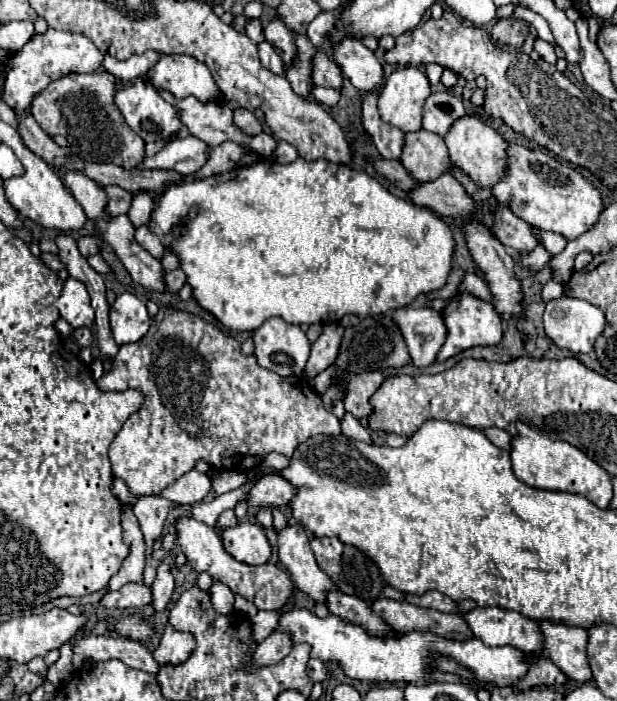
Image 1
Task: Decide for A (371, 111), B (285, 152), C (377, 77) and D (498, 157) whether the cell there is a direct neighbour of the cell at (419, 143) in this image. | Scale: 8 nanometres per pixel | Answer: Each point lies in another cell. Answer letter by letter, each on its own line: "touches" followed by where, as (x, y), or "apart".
A: touches (402, 146)
B: apart
C: apart
D: touches (447, 150)

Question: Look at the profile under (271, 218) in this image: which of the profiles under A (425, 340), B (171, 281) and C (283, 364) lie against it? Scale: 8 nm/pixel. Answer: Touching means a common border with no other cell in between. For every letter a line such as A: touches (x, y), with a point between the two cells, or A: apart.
A: touches (400, 307)
B: touches (184, 274)
C: touches (277, 317)

